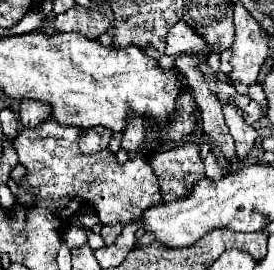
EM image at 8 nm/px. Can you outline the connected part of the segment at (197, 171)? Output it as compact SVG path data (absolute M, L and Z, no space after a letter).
M195 143L157 153L151 159L151 167L161 183L165 203L185 197L191 191L191 185L205 177L199 145Z

